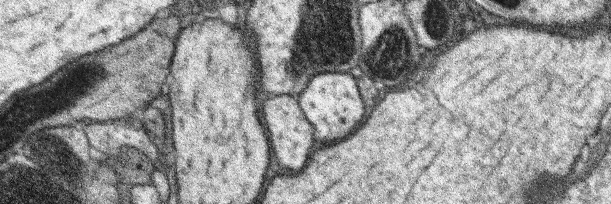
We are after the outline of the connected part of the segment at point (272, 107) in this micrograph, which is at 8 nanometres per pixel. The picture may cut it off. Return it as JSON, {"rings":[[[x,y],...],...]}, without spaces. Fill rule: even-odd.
{"rings":[[[276,95],[262,103],[261,116],[266,123],[273,156],[280,167],[302,169],[309,158],[313,142],[313,127],[302,113],[295,96]]]}

